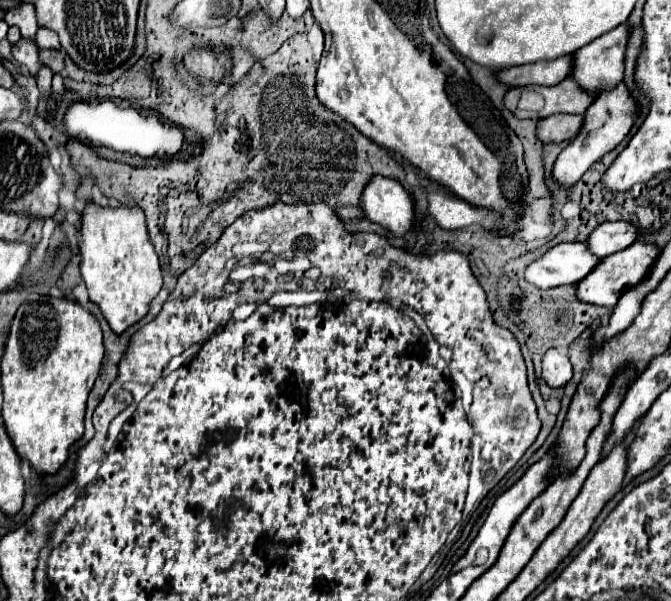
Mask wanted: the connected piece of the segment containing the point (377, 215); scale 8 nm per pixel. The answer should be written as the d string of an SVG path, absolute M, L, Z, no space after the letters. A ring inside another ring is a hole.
M372 176L360 194L364 218L380 224L394 236L406 236L414 226L414 198L400 180Z

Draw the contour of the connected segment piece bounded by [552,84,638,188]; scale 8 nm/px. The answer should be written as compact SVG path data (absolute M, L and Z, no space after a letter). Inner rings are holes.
M618 84L612 92L604 92L604 96L598 96L584 112L584 122L578 136L556 158L556 164L552 168L554 182L558 182L562 188L572 188L594 162L598 162L606 152L614 150L624 140L632 122L636 120L636 114L636 104L624 84Z

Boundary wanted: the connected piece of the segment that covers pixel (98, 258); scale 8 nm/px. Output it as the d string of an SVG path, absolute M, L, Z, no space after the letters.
M88 202L82 212L78 252L90 300L102 308L110 328L116 330L116 334L122 334L130 324L138 322L148 312L150 300L162 288L160 264L148 236L144 210L138 204L110 208Z

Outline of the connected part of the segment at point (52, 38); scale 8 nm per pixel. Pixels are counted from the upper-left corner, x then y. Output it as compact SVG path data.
M40 26L38 32L36 32L36 42L38 42L40 48L54 48L54 50L60 50L58 36L56 36L56 32L52 32L50 28Z

